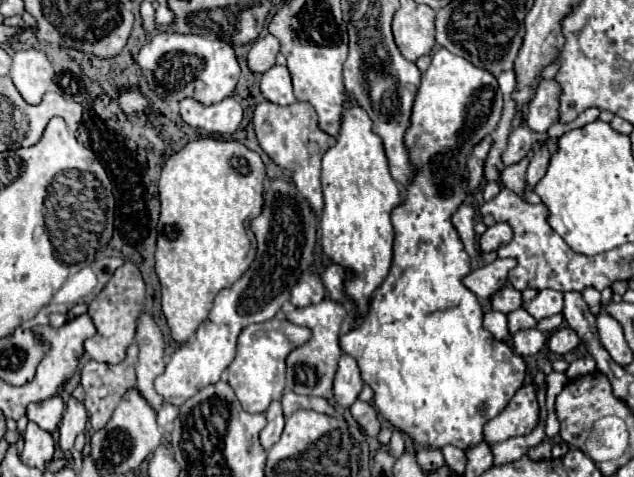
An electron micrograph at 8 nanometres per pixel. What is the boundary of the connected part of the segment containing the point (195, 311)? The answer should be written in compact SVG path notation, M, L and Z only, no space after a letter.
M196 139L172 155L160 175L160 221L156 275L162 285L162 311L174 341L188 341L208 317L220 289L232 287L256 255L248 221L264 207L266 167L258 153L238 141Z

